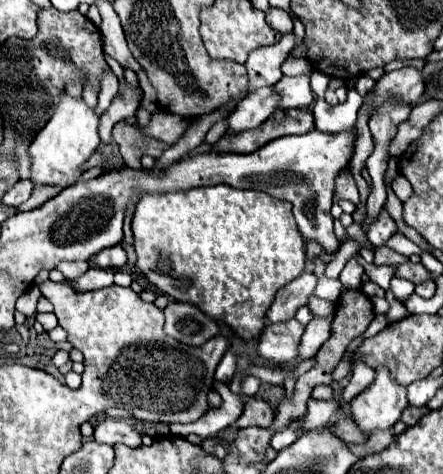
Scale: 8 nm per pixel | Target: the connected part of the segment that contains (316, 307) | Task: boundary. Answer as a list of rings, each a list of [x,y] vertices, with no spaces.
[[[312,296],[308,299],[308,306],[314,316],[328,317],[334,313],[335,306],[329,306],[329,302],[324,299],[320,299],[316,296]]]

